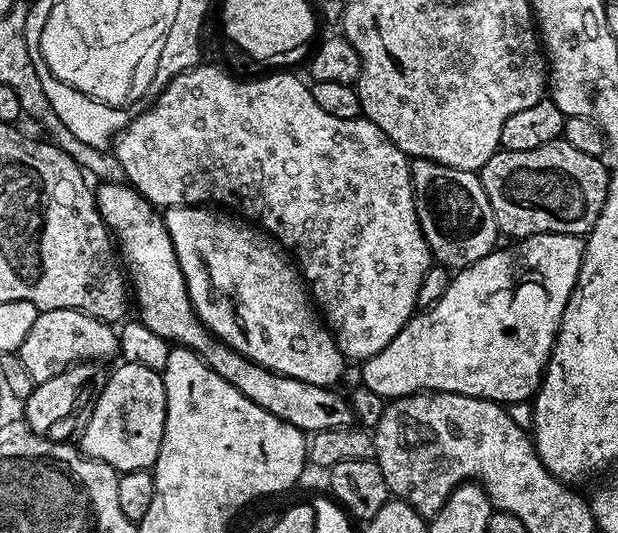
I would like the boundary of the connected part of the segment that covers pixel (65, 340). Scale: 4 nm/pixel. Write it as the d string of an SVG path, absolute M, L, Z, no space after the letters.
M50 309L42 311L36 318L18 354L33 384L38 384L63 376L65 371L77 365L92 365L97 362L95 359L108 359L117 351L118 331L113 324L104 323L78 309Z

